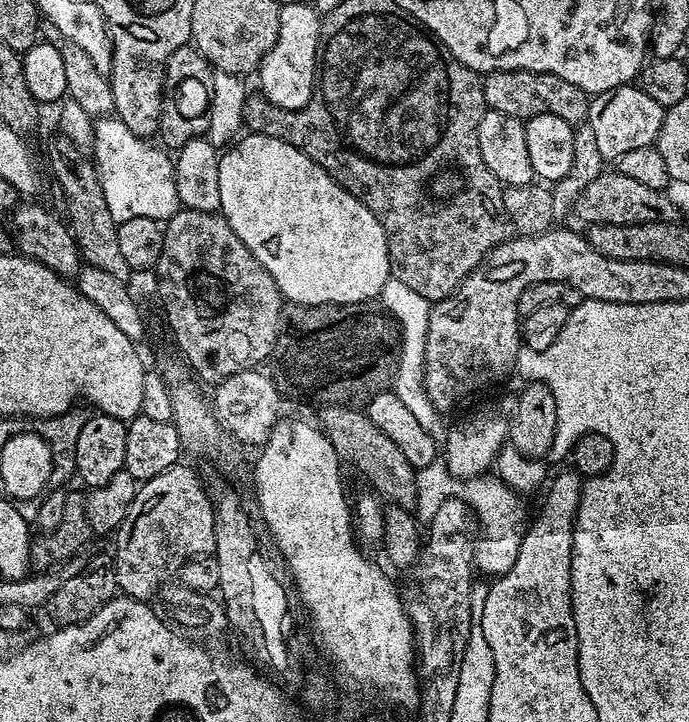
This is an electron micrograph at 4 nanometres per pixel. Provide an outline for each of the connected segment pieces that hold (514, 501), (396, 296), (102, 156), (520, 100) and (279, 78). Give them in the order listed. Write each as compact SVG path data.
M442 462L431 464L417 471L416 507L414 512L421 521L427 522L432 520L434 514L438 514L438 506L442 506L442 502L453 498L464 501L471 508L475 523L478 525L478 539L474 544L476 550L475 567L488 578L503 576L504 573L510 570L510 566L514 566L516 556L520 553L520 544L524 540L526 520L524 524L524 508L520 505L521 497L505 485L496 474L474 476L470 480L457 480L456 477L448 473L447 466Z
M391 278L384 283L384 289L380 291L379 299L384 300L383 311L391 314L402 329L400 365L396 368L394 391L398 394L398 398L402 398L402 402L406 402L406 406L413 411L414 418L418 418L418 422L422 422L422 426L426 426L430 430L435 429L438 413L436 407L424 395L424 343L428 333L430 302L426 298L422 298L422 294L414 294L414 290L410 290L410 286L402 286L402 282Z
M115 114L99 117L93 132L90 152L111 217L117 224L126 222L126 218L154 218L167 222L181 207L173 157L163 147L152 145L145 137L134 134L134 130Z
M510 70L509 72L489 72L483 77L484 103L491 111L510 114L525 121L538 114L554 114L573 126L585 123L588 119L589 93L578 90L566 78L549 72L530 70Z
M311 3L280 5L278 38L258 69L259 91L274 106L298 110L312 101L318 83L318 57L322 52L322 16Z

